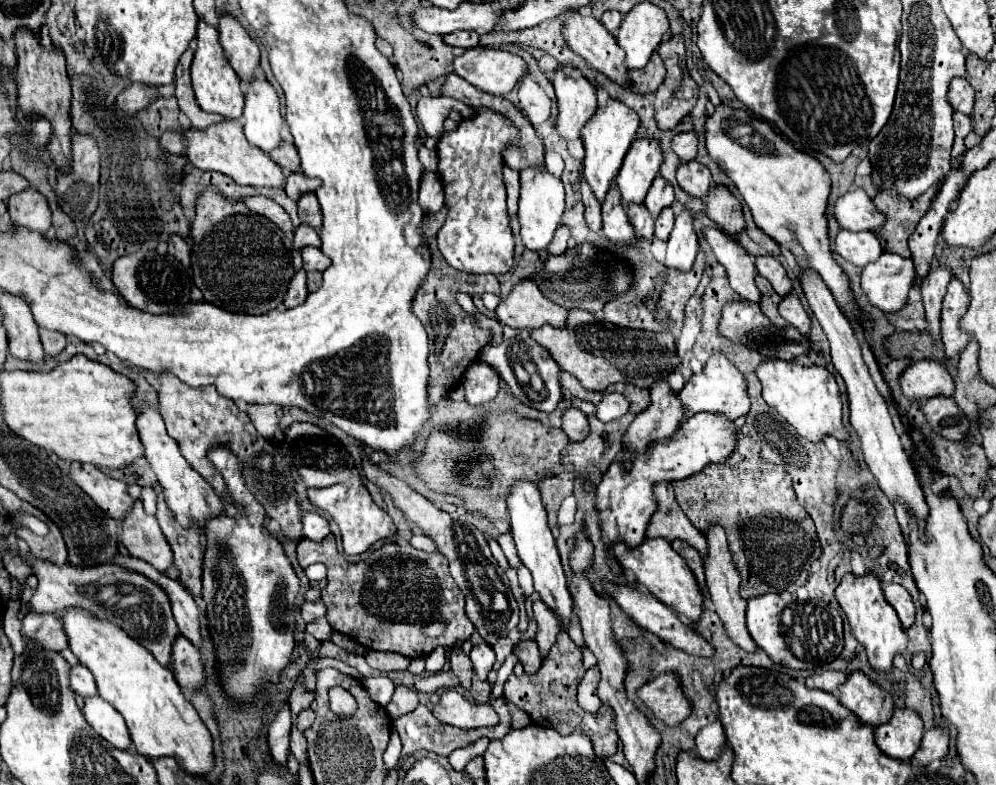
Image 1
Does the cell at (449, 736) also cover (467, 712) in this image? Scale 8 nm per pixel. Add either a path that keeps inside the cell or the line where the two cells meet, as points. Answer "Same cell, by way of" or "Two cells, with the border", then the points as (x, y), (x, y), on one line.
Two cells, with the border (433, 712), (438, 717), (438, 720), (441, 720), (444, 724), (451, 724), (452, 726), (463, 728), (464, 730), (473, 730), (476, 728), (492, 726)

